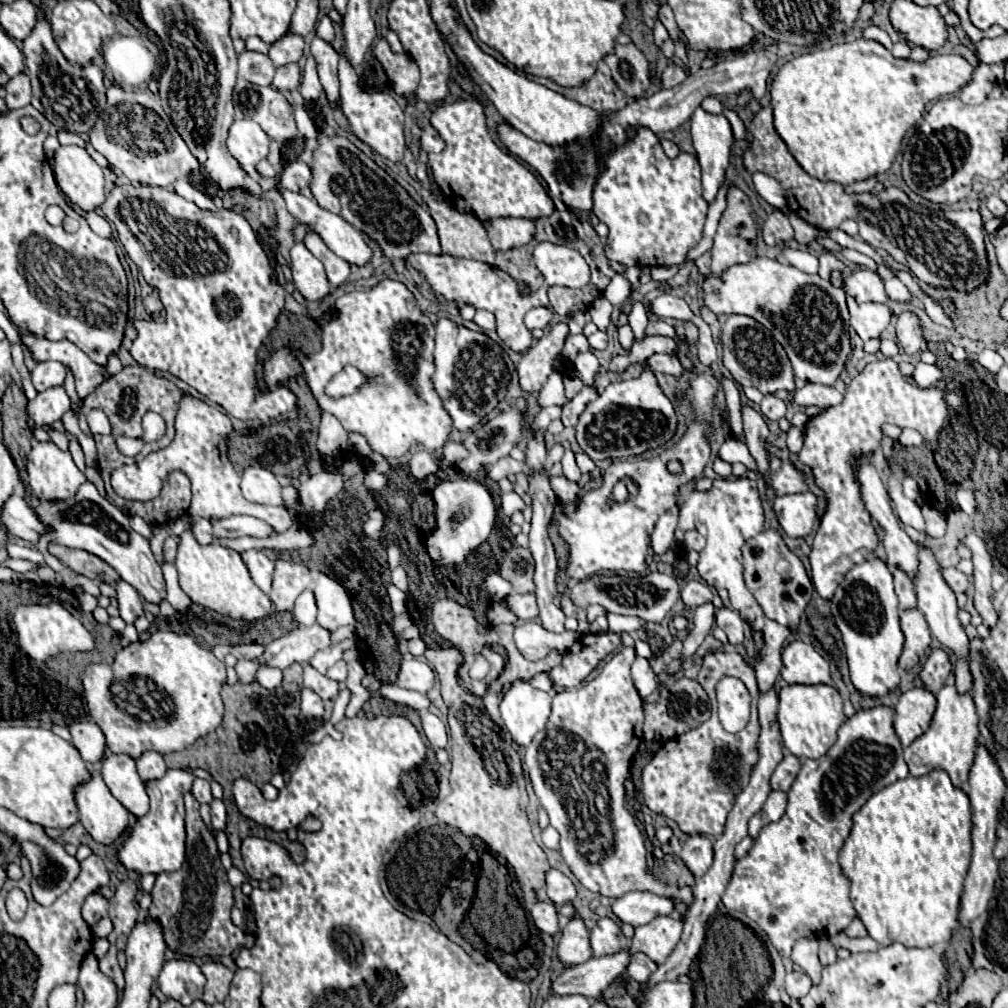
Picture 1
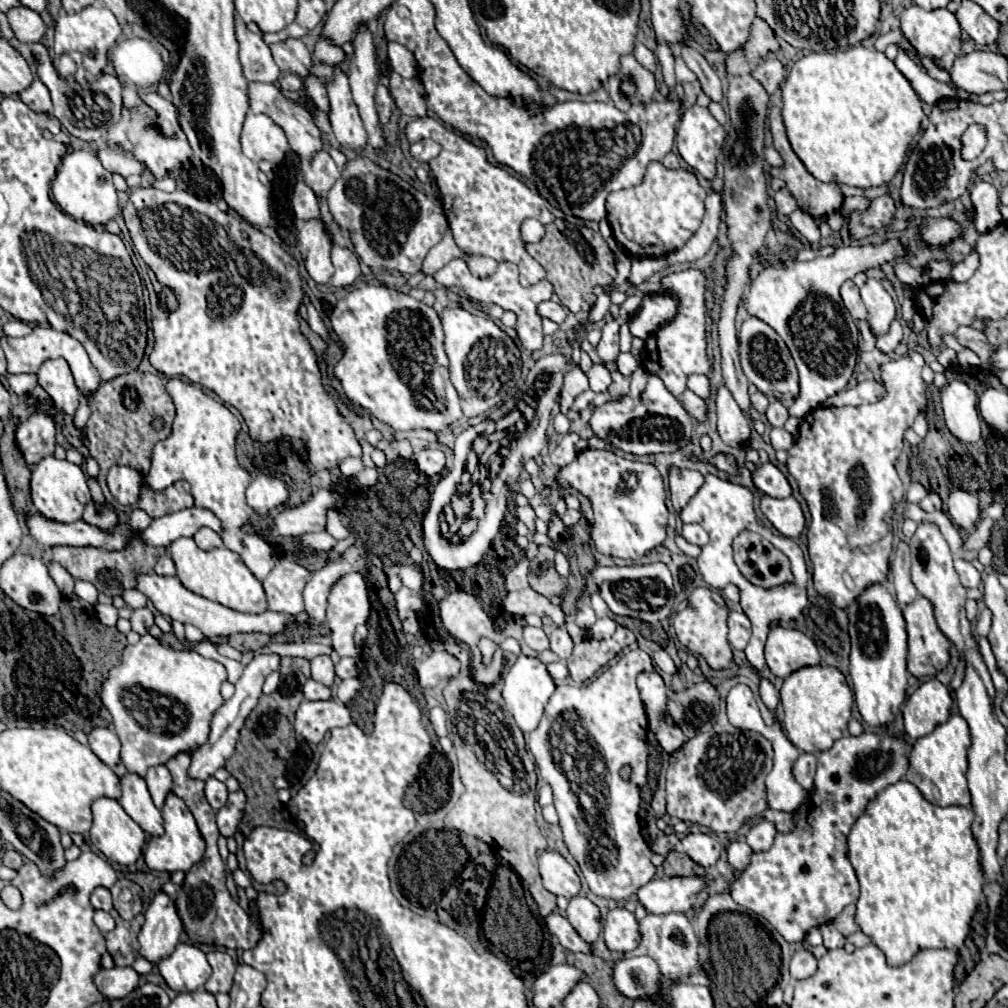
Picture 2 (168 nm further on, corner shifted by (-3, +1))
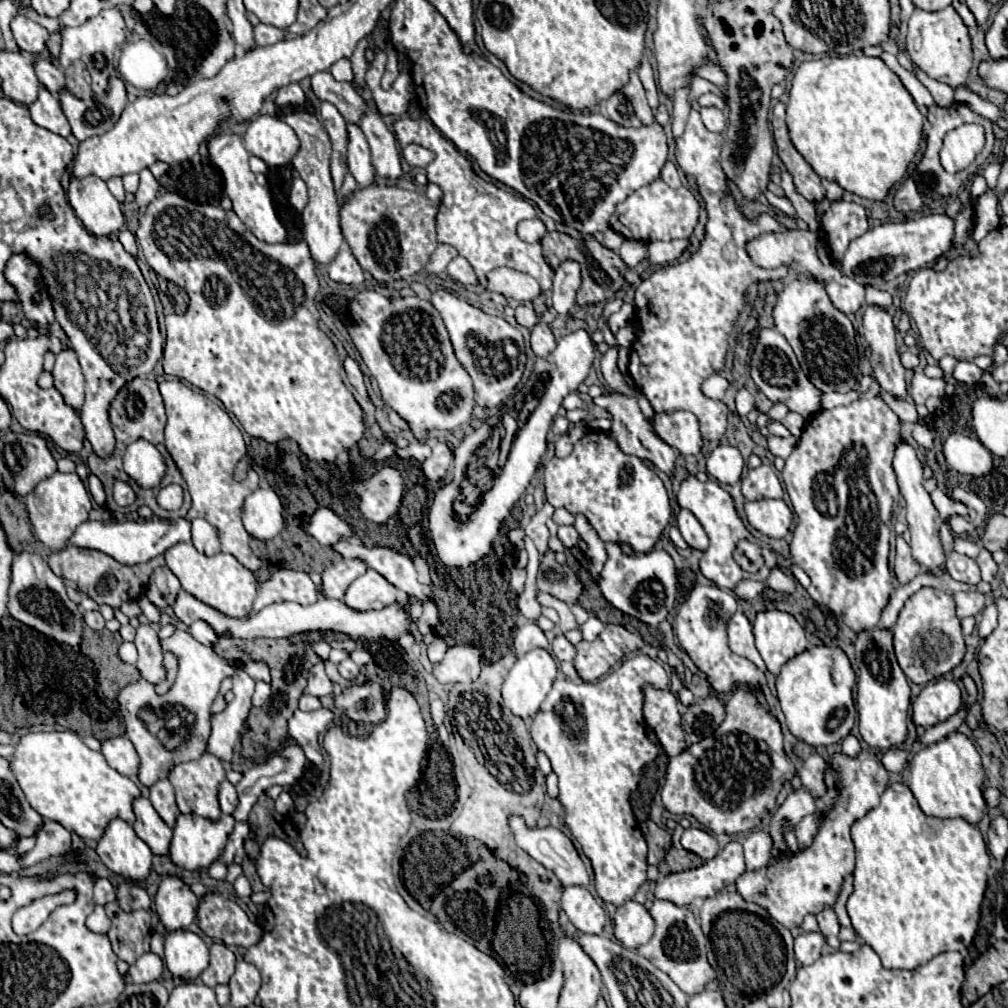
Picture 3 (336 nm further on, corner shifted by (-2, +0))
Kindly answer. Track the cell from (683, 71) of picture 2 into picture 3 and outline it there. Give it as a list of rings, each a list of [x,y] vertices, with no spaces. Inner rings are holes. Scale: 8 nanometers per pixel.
[[[695,77],[691,85],[689,103],[691,103],[694,100],[698,100],[700,96],[708,92],[713,92],[714,94],[717,94],[722,98],[724,97],[723,92],[720,91],[720,89],[716,85],[703,78]]]

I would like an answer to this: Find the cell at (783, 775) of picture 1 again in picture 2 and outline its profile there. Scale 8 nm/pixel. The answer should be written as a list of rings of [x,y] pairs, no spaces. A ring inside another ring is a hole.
[[[800,754],[792,766],[792,774],[794,774],[794,780],[802,788],[812,790],[812,778],[816,774],[816,756],[814,754]]]

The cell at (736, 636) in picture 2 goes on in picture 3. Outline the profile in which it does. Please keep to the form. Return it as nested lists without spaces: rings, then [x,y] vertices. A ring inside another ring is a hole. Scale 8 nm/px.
[[[735,613],[729,621],[729,647],[733,653],[749,659],[751,663],[755,663],[761,671],[765,671],[765,663],[761,659],[761,655],[755,649],[753,643],[753,629],[749,619],[743,613]]]

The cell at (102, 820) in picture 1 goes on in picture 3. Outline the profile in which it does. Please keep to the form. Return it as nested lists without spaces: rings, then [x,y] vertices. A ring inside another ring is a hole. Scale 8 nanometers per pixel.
[[[113,819],[97,843],[97,855],[109,871],[133,881],[145,881],[151,873],[151,849],[123,819]]]

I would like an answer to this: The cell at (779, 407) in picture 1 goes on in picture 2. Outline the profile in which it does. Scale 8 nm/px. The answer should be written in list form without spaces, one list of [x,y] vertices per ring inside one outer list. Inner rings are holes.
[[[772,400],[766,410],[766,418],[772,426],[784,426],[784,422],[788,420],[788,410],[778,400]]]

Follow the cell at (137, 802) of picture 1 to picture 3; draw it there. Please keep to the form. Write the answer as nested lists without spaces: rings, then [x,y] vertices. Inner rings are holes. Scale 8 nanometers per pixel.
[[[145,797],[135,799],[133,803],[135,811],[135,823],[133,829],[139,839],[143,839],[153,855],[169,855],[169,845],[173,831],[163,823],[163,819],[157,815],[157,811],[151,807],[151,801]]]

